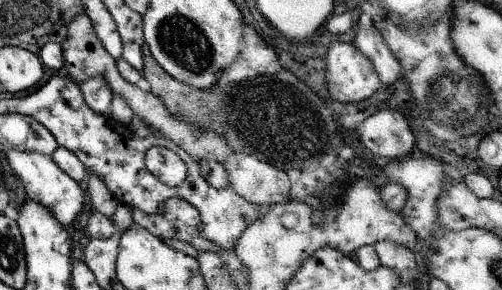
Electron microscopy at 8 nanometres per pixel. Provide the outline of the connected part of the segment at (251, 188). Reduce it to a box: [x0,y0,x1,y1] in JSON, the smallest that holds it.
[223,153,291,206]

